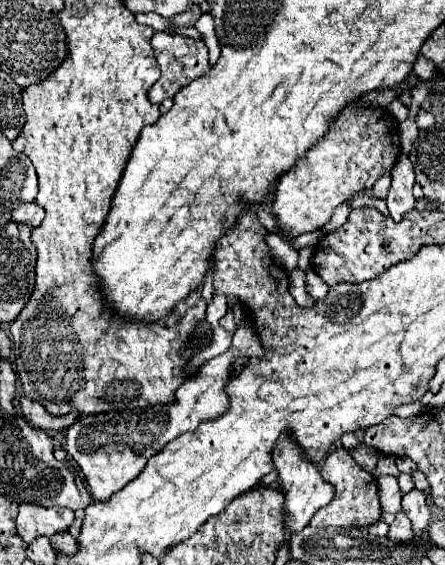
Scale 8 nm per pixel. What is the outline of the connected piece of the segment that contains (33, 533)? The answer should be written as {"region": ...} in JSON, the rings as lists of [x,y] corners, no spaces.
{"region":[[[22,503],[18,507],[16,531],[26,543],[30,543],[38,535],[52,537],[54,533],[64,531],[72,521],[74,521],[74,513],[68,509],[60,509],[60,507],[46,509],[40,505]]]}

